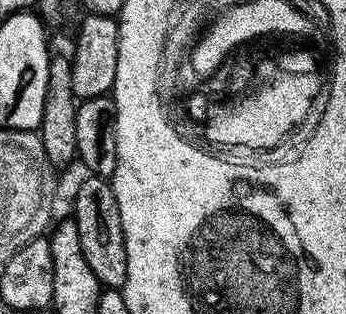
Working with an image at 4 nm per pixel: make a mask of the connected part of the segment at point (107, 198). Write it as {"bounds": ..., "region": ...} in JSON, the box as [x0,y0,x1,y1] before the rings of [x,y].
{"bounds":[73,176,129,291],"region":[[[87,176],[87,179],[76,188],[73,220],[77,224],[77,236],[81,236],[81,252],[85,252],[85,260],[89,263],[93,276],[97,276],[100,287],[122,291],[129,276],[129,260],[125,252],[125,232],[121,224],[121,212],[117,208],[117,196],[108,179]]]}

